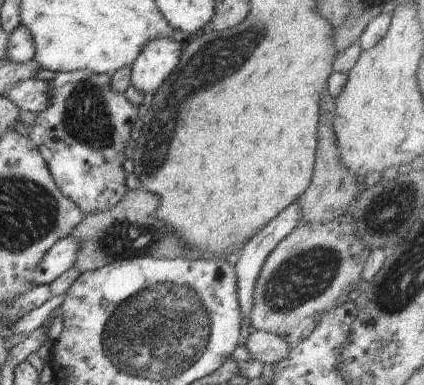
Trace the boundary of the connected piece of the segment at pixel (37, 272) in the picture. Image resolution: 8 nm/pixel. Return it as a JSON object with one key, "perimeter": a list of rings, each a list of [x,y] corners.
{"perimeter":[[[70,236],[58,241],[42,257],[40,264],[36,265],[36,269],[32,273],[32,283],[35,286],[49,285],[59,279],[62,273],[71,269],[76,263],[78,249],[80,249],[78,241]]]}

